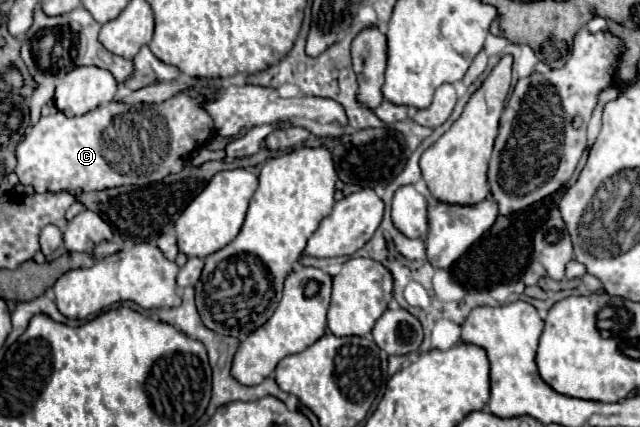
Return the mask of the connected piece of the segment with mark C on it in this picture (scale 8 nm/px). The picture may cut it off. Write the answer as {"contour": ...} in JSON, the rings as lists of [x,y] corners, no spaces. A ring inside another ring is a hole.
{"contour":[[[174,94],[172,98],[160,104],[118,104],[108,102],[100,104],[98,108],[82,114],[82,116],[66,116],[64,112],[50,114],[40,118],[40,122],[30,130],[28,136],[16,148],[16,174],[22,184],[34,186],[36,192],[92,192],[92,190],[106,190],[124,184],[138,184],[144,186],[148,182],[160,182],[166,174],[180,172],[188,160],[192,150],[204,146],[204,142],[214,134],[214,122],[206,110],[198,104],[196,98],[188,94]]]}

